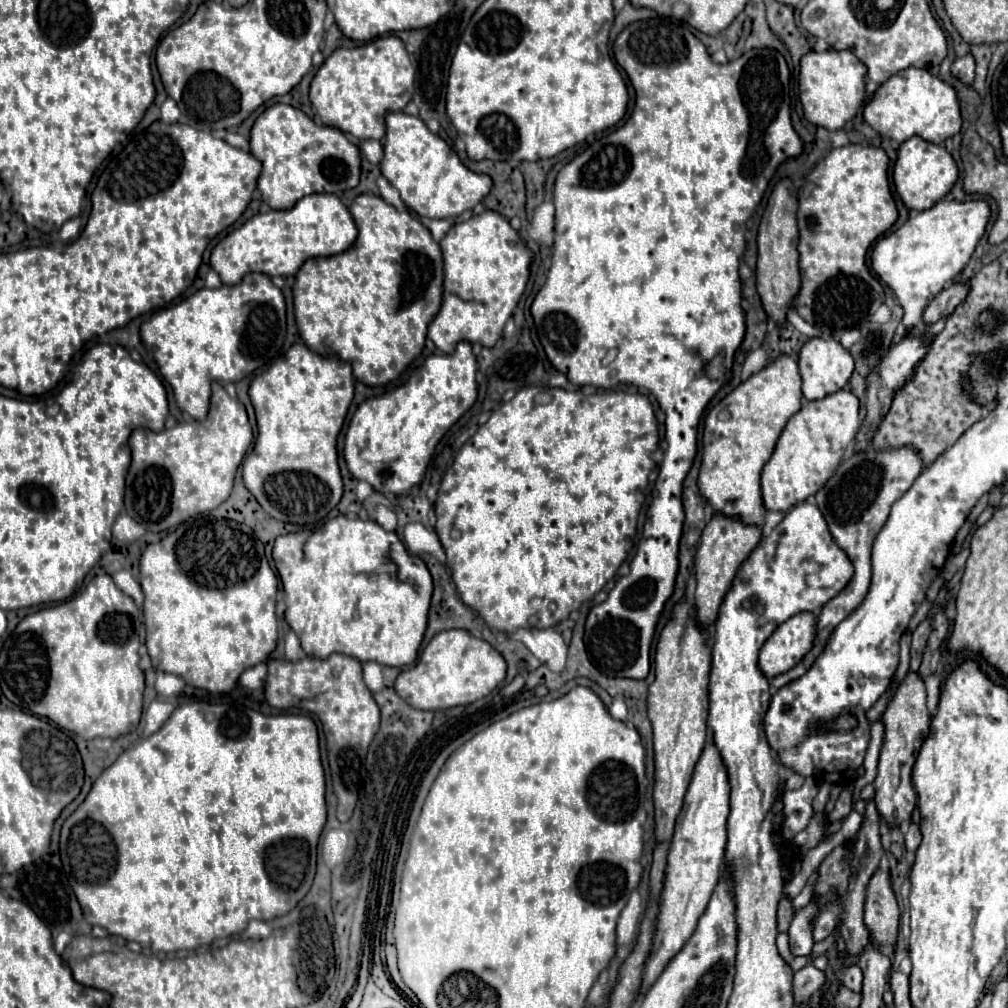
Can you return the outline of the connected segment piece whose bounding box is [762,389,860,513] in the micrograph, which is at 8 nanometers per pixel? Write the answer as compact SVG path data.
M842 389L818 401L808 401L784 427L770 461L762 471L762 499L768 511L786 513L796 503L806 501L824 487L840 465L848 445L860 427L858 399L850 389Z

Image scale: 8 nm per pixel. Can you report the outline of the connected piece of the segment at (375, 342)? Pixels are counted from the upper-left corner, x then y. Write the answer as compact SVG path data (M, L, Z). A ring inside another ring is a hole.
M360 195L354 199L354 203L350 205L350 213L354 217L354 223L358 225L358 239L354 243L352 249L334 255L334 257L326 257L326 259L308 259L302 269L296 273L296 285L294 285L294 313L296 313L296 323L298 323L298 331L300 337L304 339L304 343L308 345L308 349L312 349L314 353L320 353L322 357L340 357L340 361L348 361L352 365L352 373L358 381L362 381L364 385L372 385L372 387L382 387L394 379L398 379L408 365L420 357L422 349L424 349L424 341L426 341L426 329L432 323L432 317L436 317L436 313L440 311L442 305L442 283L444 283L444 263L442 263L442 253L440 253L440 245L432 239L430 231L418 221L414 219L408 211L406 213L398 213L390 203L386 203L382 197L376 195Z

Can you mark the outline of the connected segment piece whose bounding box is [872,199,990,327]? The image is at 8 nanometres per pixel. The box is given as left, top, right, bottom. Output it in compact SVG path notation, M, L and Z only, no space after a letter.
M976 199L976 201L938 201L934 207L914 213L900 229L888 233L886 237L882 237L874 249L872 249L872 267L874 271L880 275L880 279L894 291L894 295L898 297L902 309L904 309L904 319L902 323L906 327L914 327L922 321L924 309L926 305L950 283L956 279L956 275L966 267L966 263L970 261L978 241L982 239L986 225L990 221L990 205L984 199Z

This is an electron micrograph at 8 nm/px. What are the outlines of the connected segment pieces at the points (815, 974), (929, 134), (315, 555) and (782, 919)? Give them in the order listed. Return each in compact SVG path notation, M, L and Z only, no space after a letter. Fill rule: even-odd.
M808 963L804 969L796 971L794 973L794 989L792 989L796 1003L804 1005L816 991L822 989L824 981L826 981L826 975L820 969L816 969L812 963Z
M908 67L882 83L874 99L864 107L864 119L882 137L898 143L918 135L930 143L942 145L948 137L954 137L962 129L962 113L956 89L930 71L916 67Z
M340 515L316 531L304 531L304 533L296 533L296 535L278 537L274 543L272 557L276 563L278 575L282 579L282 587L284 587L284 603L288 607L286 609L286 621L292 627L292 631L298 635L306 655L326 659L332 653L344 653L344 655L356 657L362 663L374 661L378 665L388 665L388 667L404 667L404 665L412 665L416 661L418 649L420 649L420 643L422 643L422 637L424 637L424 631L428 625L428 609L430 609L430 601L432 601L432 577L430 577L426 563L420 557L410 555L396 533L384 531L376 521L360 521L360 519L352 521L352 519L346 519L344 515ZM380 547L388 547L388 553L384 553L384 555L378 553Z
M782 897L780 903L778 903L778 931L780 933L786 933L788 931L788 925L794 917L794 907L792 907L792 899L790 897Z

